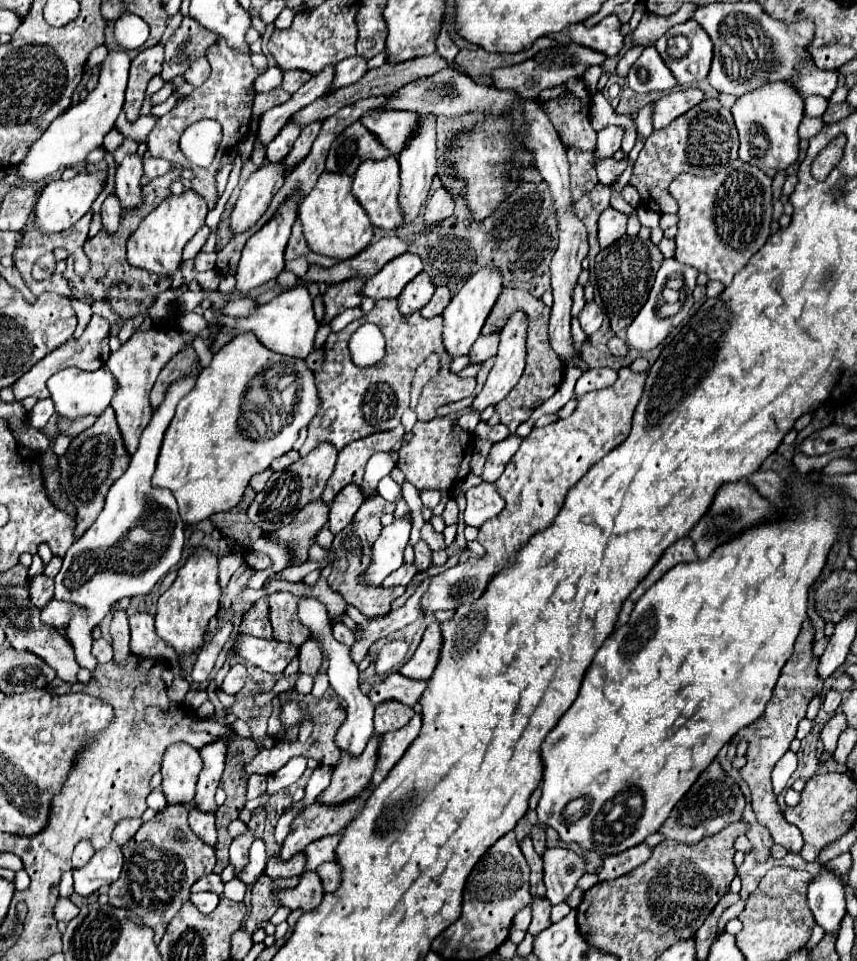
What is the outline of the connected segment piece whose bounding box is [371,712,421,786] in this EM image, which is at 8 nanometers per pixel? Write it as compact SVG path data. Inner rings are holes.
M417 712L403 728L395 730L395 732L387 732L381 738L381 748L379 748L379 762L377 768L373 772L373 786L379 786L385 776L391 772L391 768L401 760L401 756L405 754L405 750L411 746L411 742L419 736L421 730L421 714Z

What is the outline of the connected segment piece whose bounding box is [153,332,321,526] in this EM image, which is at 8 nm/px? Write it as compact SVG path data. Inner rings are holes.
M241 332L231 338L211 360L207 368L201 370L199 382L195 388L183 396L177 404L177 412L165 432L161 452L157 458L157 470L153 474L153 486L169 488L179 504L179 514L185 524L195 526L201 520L209 518L215 512L231 510L239 504L249 480L269 468L271 460L289 452L297 440L297 434L303 426L311 422L311 418L321 408L321 398L315 386L315 372L307 368L307 362L301 358L289 358L283 354L275 354L267 350L251 332ZM287 374L299 376L297 402L293 412L289 412L289 404L283 402L281 378Z

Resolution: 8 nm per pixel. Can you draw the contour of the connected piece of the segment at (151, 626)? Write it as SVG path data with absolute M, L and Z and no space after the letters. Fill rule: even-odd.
M137 612L133 616L129 616L129 624L131 624L131 652L135 656L141 658L167 658L167 660L175 660L175 650L169 650L169 646L155 634L155 618L149 612Z

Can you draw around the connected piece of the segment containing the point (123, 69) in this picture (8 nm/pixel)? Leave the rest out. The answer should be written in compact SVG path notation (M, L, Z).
M109 52L109 56L103 62L99 84L89 96L65 110L59 118L55 118L49 128L43 132L43 136L33 142L25 154L25 158L17 164L17 176L25 184L43 182L47 178L57 176L57 172L85 164L85 158L91 150L99 148L103 144L103 138L113 128L125 98L125 86L127 86L127 72L129 72L129 58L125 52Z

